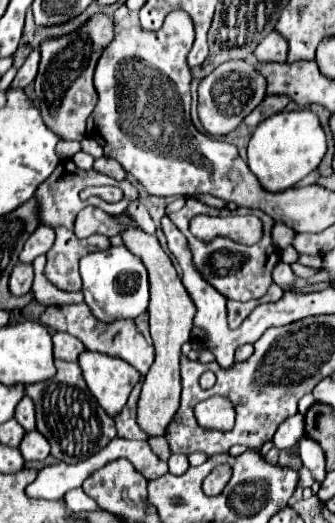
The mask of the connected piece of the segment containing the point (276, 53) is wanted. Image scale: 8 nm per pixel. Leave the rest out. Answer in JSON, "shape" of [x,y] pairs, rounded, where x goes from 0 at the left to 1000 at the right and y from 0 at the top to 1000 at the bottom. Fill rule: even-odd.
{"shape":[[[806,61],[758,96],[758,111],[776,122],[800,122],[800,119],[854,119],[854,103],[860,103],[860,84],[854,76],[830,65],[830,61]]]}

